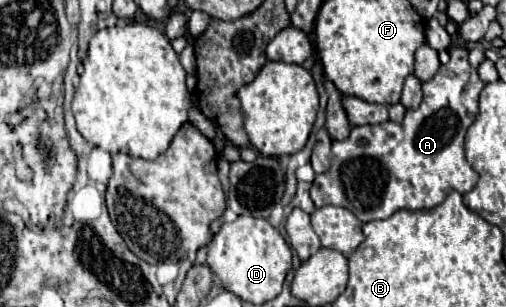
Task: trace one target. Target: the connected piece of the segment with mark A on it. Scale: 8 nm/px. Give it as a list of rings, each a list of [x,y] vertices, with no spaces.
[[[452,48],[450,50],[450,62],[446,66],[440,66],[440,70],[436,72],[436,76],[428,82],[422,84],[422,92],[424,92],[424,98],[422,98],[422,104],[416,108],[416,110],[408,110],[404,120],[402,122],[384,122],[384,124],[376,124],[376,126],[354,126],[348,140],[342,140],[342,142],[332,142],[332,166],[328,172],[324,174],[316,174],[314,178],[314,184],[312,184],[312,190],[310,190],[310,196],[314,200],[314,204],[320,208],[320,206],[342,206],[342,208],[348,208],[360,222],[370,222],[370,220],[384,220],[388,216],[392,216],[394,212],[398,210],[428,210],[428,208],[434,208],[438,204],[444,202],[444,198],[450,194],[450,192],[460,192],[460,194],[466,194],[470,192],[474,186],[476,186],[476,172],[472,170],[472,166],[466,162],[466,156],[464,156],[464,136],[466,136],[466,130],[468,126],[476,120],[478,116],[478,96],[484,88],[484,82],[478,78],[478,72],[476,68],[470,66],[468,62],[468,50],[466,48]]]

